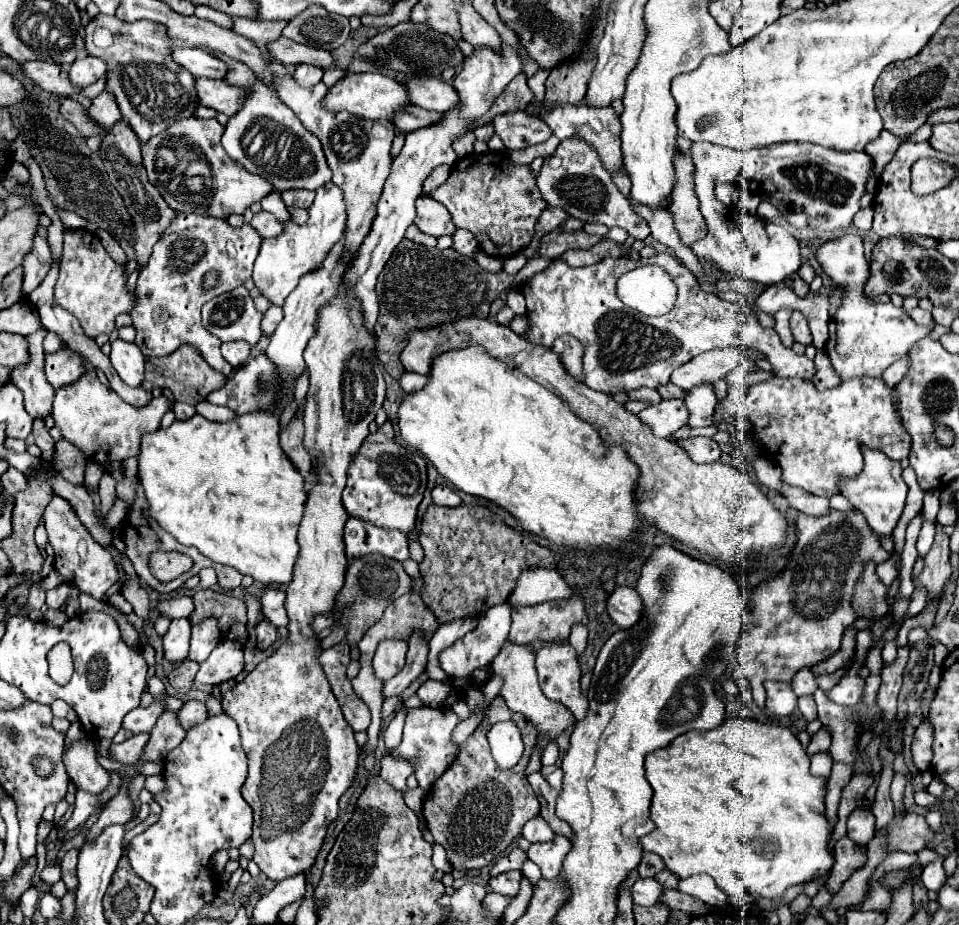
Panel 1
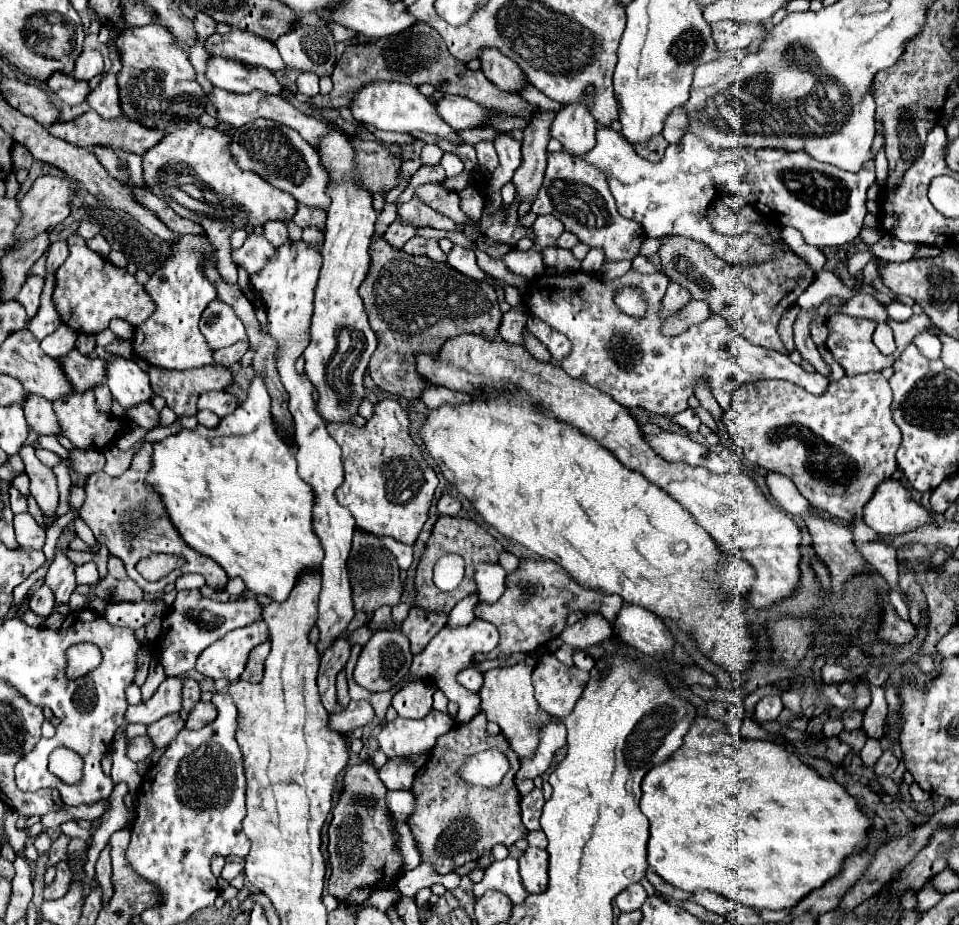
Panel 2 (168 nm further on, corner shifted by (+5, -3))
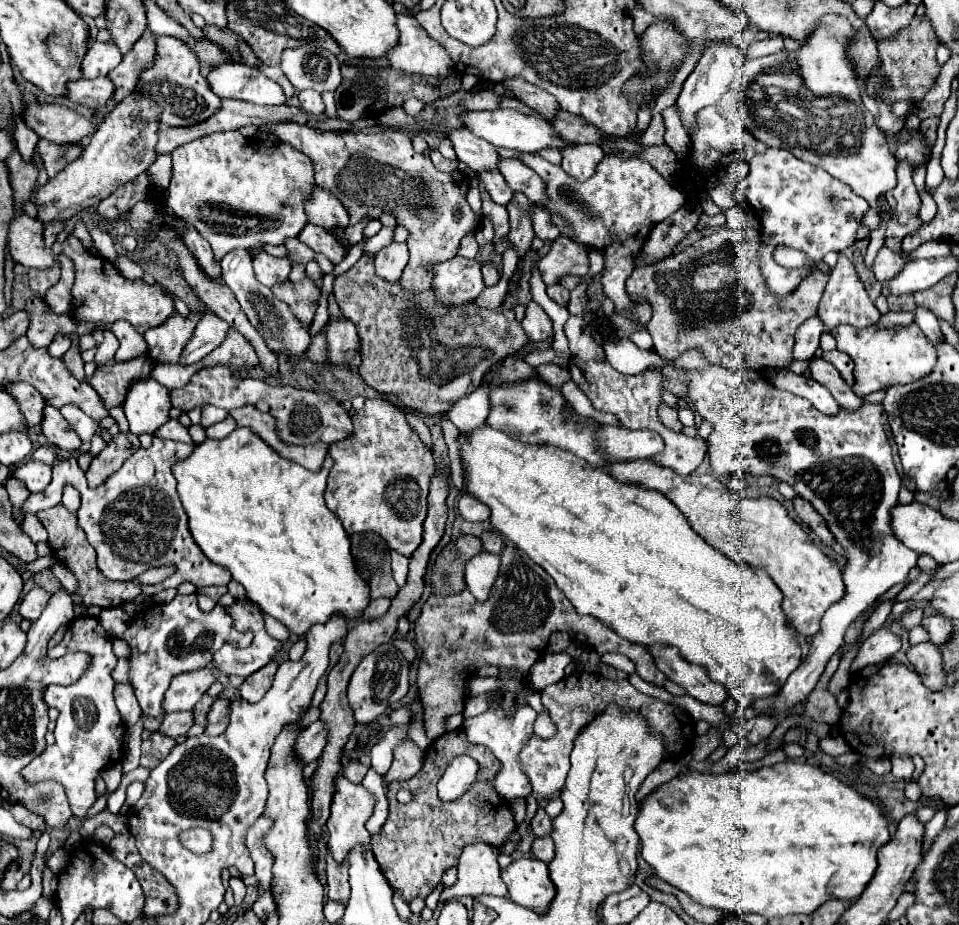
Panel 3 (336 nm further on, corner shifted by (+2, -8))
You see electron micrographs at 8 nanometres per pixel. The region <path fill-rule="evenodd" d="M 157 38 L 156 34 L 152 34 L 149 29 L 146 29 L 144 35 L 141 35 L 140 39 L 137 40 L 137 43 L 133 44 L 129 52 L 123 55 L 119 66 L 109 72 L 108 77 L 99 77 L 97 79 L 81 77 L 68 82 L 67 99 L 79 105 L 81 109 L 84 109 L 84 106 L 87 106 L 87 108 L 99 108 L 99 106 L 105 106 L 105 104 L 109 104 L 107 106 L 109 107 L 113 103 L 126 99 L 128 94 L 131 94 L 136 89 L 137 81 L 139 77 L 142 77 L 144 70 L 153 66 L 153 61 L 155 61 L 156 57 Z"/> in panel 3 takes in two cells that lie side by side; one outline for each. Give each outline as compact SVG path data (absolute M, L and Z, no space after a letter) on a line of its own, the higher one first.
M146 29L144 35L141 35L137 43L123 55L119 66L109 72L108 78L115 85L113 103L118 103L126 99L128 94L136 89L139 77L142 77L144 70L153 66L153 61L156 57L157 47L156 34L152 34L149 29Z
M81 77L77 80L70 81L67 84L67 99L84 109L107 107L113 104L115 85L108 77L99 77L97 79L87 79Z

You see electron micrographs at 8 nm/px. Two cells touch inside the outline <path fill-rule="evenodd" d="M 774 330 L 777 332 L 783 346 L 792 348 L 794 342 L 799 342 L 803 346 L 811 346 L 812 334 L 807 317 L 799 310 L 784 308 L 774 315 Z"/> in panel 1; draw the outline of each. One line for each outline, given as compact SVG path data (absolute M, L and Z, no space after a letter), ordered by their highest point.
M784 308L777 311L774 315L774 330L781 339L783 346L786 346L786 348L792 348L794 342L796 342L790 329L790 318L793 311L794 310L791 310L791 308Z
M794 310L790 318L790 329L796 342L803 344L803 346L811 346L812 334L807 317L799 310Z

